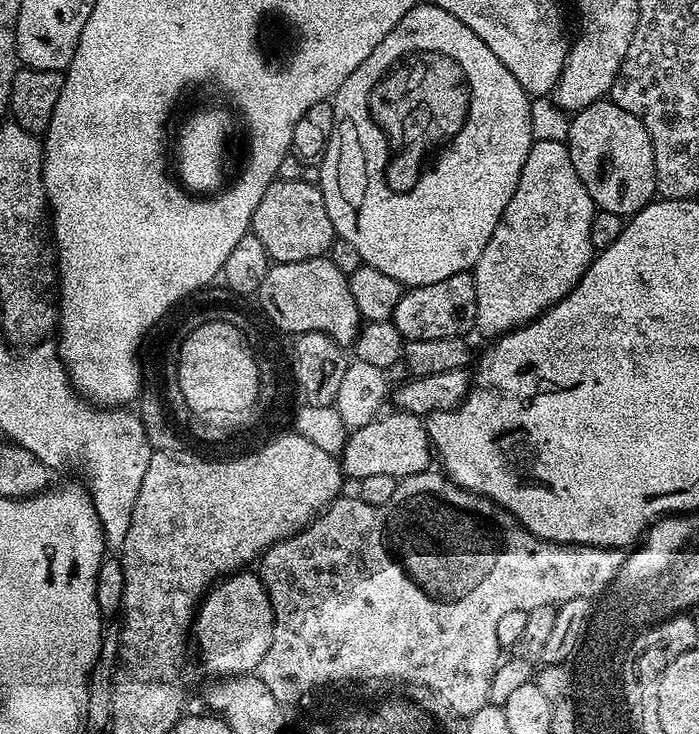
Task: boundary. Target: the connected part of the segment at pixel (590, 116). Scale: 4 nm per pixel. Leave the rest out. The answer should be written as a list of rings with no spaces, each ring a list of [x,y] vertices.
[[[610,98],[586,106],[568,121],[568,153],[582,186],[602,212],[631,218],[656,196],[654,150],[646,126],[630,110],[622,110]]]

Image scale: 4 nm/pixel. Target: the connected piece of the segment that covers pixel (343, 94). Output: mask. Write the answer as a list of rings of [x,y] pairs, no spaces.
[[[417,2],[413,8],[374,46],[374,54],[342,82],[334,99],[331,101],[334,110],[334,126],[330,134],[330,142],[326,146],[322,159],[318,164],[320,193],[324,195],[326,210],[330,214],[330,222],[334,226],[337,237],[351,242],[354,250],[358,250],[363,263],[374,266],[374,270],[382,270],[382,274],[390,274],[402,286],[417,288],[434,282],[442,282],[442,278],[450,278],[459,272],[469,271],[477,258],[486,250],[486,242],[490,242],[490,234],[494,234],[494,226],[502,218],[502,210],[506,210],[506,202],[514,194],[518,186],[518,178],[522,174],[522,166],[526,166],[526,154],[530,154],[532,131],[530,130],[530,106],[532,100],[524,87],[494,58],[494,50],[470,30],[454,14],[446,14],[434,2]]]

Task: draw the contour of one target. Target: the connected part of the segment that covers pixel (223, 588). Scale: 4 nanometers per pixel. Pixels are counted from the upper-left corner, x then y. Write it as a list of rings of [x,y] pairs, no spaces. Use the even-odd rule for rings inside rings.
[[[241,570],[225,575],[223,579],[212,585],[204,593],[194,617],[194,644],[200,647],[200,660],[206,671],[227,678],[230,676],[247,676],[259,669],[262,658],[266,658],[266,650],[270,650],[272,641],[272,607],[270,598],[264,589],[259,575],[252,570]]]

